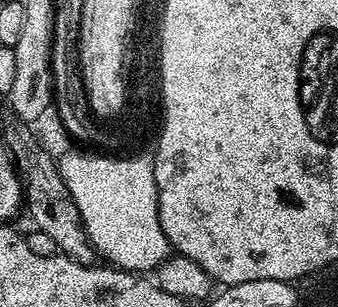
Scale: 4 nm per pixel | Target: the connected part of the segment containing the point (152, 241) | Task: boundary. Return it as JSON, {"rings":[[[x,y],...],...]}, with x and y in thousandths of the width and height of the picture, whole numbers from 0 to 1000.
{"rings":[[[201,498],[189,515],[175,515],[172,547],[178,580],[201,612],[201,632],[231,674],[237,720],[249,730],[275,811],[317,860],[426,896],[456,883],[503,834],[503,801],[467,713],[459,580],[441,528],[408,508],[346,505],[322,521],[296,498]]]}

